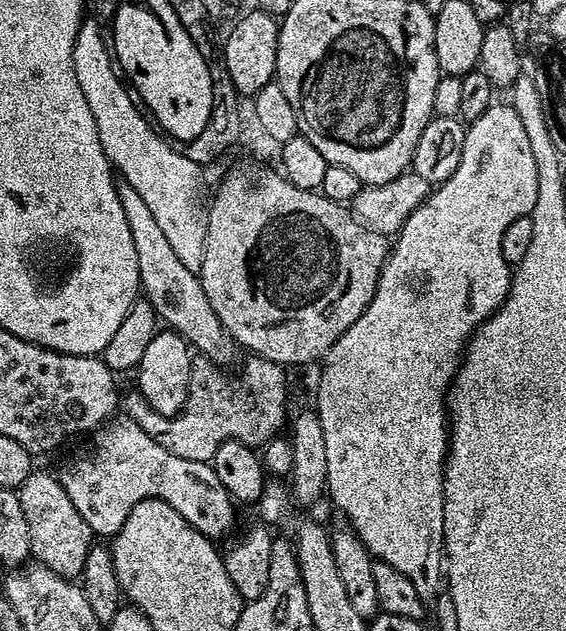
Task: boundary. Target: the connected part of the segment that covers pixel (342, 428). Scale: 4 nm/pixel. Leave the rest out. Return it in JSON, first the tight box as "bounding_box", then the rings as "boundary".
{"bounding_box":[315,104,539,598],"boundary":[[[494,104],[487,108],[478,118],[468,123],[463,140],[463,156],[459,160],[459,168],[451,172],[447,181],[440,183],[430,193],[411,216],[403,224],[401,233],[396,235],[392,243],[389,257],[385,259],[385,267],[375,288],[375,296],[371,304],[335,340],[332,348],[325,353],[321,366],[321,383],[317,386],[317,403],[315,409],[323,424],[323,441],[327,443],[327,472],[329,473],[328,497],[345,513],[344,521],[357,533],[357,538],[369,549],[370,555],[378,562],[391,564],[407,580],[416,582],[415,592],[420,598],[425,598],[428,590],[442,589],[443,559],[445,556],[445,533],[443,532],[443,480],[445,479],[445,455],[449,448],[449,420],[447,417],[447,399],[449,386],[457,375],[457,370],[463,365],[465,347],[469,339],[481,324],[489,319],[499,307],[509,291],[511,267],[503,260],[503,232],[507,232],[511,220],[528,218],[535,208],[539,188],[539,172],[535,168],[535,156],[531,153],[531,140],[527,140],[527,132],[523,129],[523,120],[513,111],[512,105]]]}

